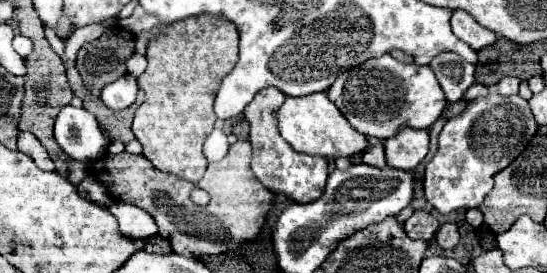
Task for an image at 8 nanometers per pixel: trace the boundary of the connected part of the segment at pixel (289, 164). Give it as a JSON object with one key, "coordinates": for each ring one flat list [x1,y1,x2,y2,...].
{"coordinates":[[265,88,255,94,255,98,247,104,245,108,245,118,251,124,251,148,253,148,253,160,251,160,251,170,255,178,271,192,283,194,289,200,297,204,311,204,321,198,325,190,325,182,329,176,329,164,325,158,319,156,309,156,293,150,287,142,281,140,277,124,275,124,275,110,285,102,283,92,277,88]]}

